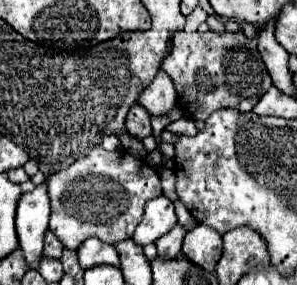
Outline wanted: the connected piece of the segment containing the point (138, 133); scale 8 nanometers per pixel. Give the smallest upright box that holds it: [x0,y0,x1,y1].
[125,104,151,140]

